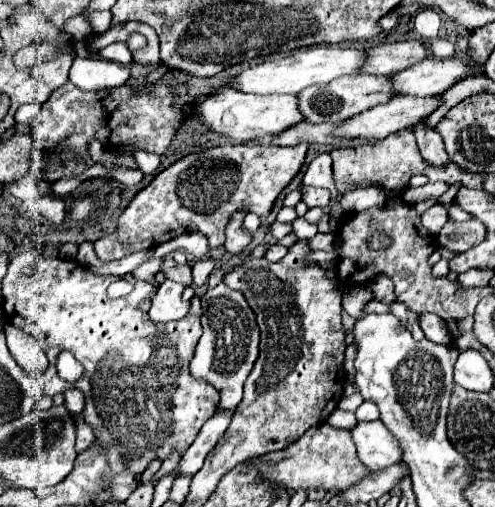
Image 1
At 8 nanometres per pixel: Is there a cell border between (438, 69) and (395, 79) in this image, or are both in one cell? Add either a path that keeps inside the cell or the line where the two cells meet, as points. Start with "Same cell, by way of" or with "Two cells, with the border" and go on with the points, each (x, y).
Same cell, by way of (422, 81)

